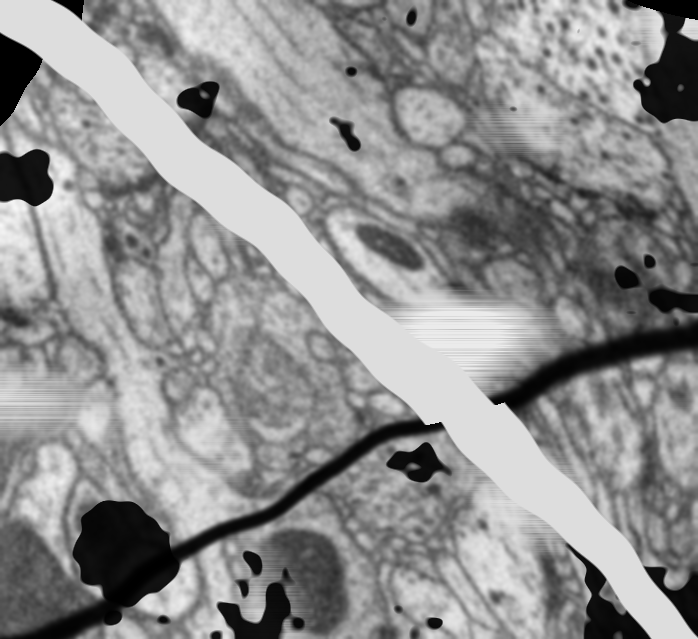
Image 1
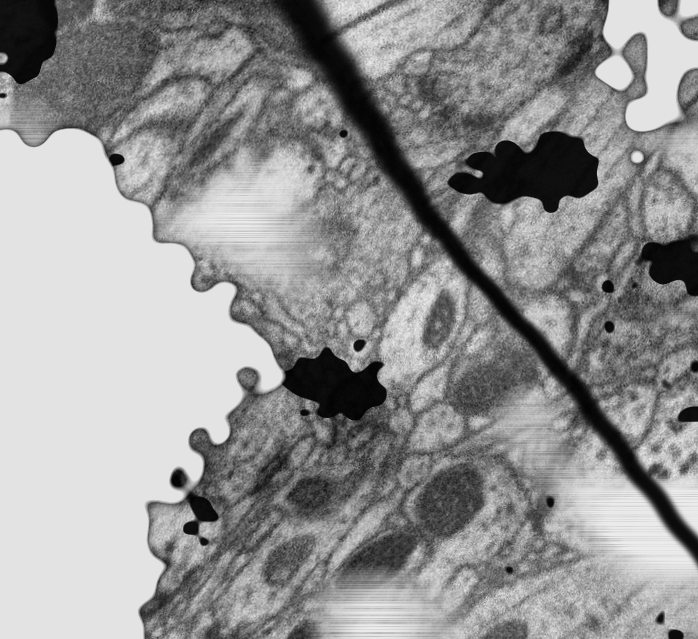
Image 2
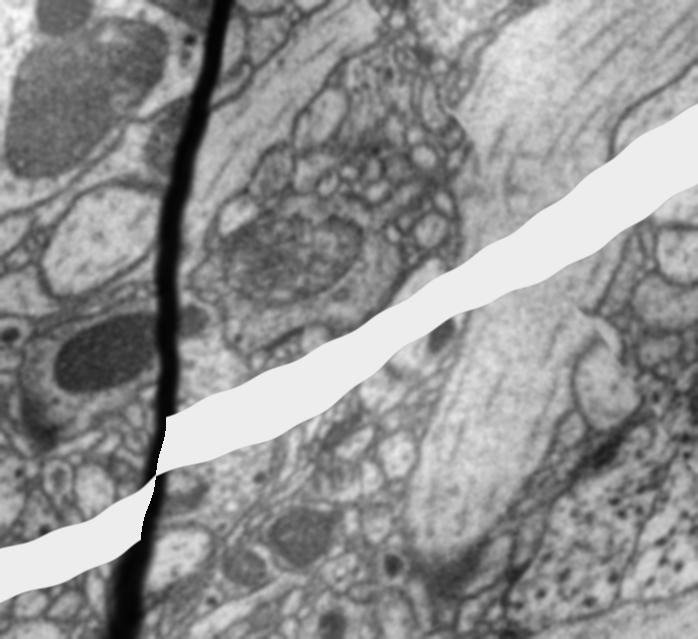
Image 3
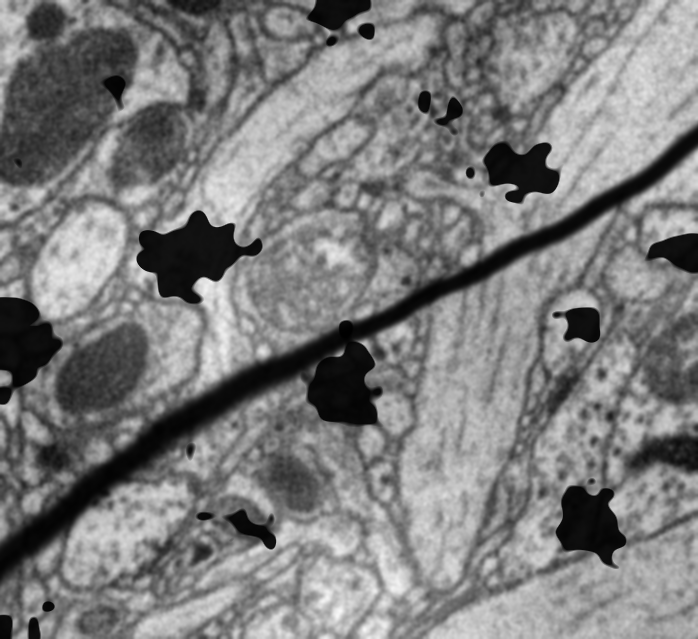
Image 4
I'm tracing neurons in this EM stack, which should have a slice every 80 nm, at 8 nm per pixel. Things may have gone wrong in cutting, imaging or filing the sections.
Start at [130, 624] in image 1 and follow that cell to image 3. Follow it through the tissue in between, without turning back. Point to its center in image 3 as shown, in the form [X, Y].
[12, 230]

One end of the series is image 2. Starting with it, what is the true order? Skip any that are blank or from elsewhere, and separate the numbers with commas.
2, 1, 3, 4

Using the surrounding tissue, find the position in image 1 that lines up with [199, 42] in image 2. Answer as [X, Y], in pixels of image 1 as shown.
[35, 486]

